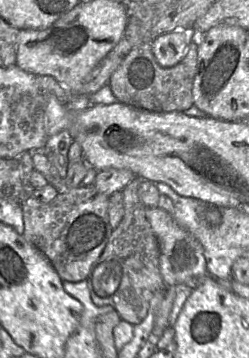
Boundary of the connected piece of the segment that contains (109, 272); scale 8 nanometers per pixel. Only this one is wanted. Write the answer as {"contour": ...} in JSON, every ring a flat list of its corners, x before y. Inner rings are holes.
{"contour":[[135,177,121,192,124,200,124,216,113,229,109,240,93,265,87,280,93,303,98,307,112,306,133,326,141,323,149,309,150,301,158,291,167,287,160,274,159,245,146,217,146,206,139,196,141,177]]}

